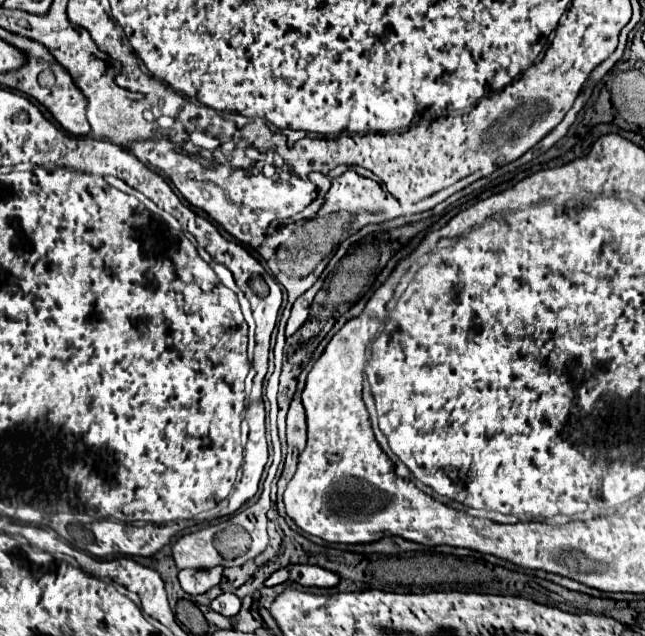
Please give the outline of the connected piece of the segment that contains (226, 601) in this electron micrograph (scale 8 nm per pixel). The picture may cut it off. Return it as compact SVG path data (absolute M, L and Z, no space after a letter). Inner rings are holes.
M223 593L223 595L219 595L217 599L211 601L211 609L217 611L217 613L221 613L221 615L225 615L225 617L233 617L233 615L239 613L241 601L233 593Z

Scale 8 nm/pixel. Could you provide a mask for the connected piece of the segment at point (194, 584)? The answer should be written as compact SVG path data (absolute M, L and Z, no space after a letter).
M213 567L213 571L183 569L183 571L179 571L179 581L181 581L181 587L187 595L203 595L211 587L219 585L221 573L223 573L223 567Z

